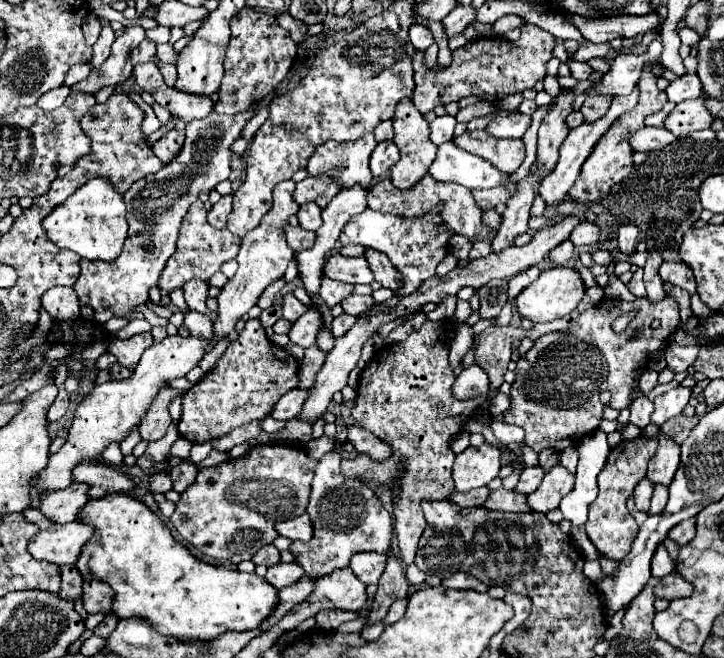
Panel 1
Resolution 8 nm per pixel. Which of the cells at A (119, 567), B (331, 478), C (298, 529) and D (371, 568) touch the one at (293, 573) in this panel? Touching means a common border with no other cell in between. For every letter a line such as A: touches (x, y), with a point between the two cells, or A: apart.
A: touches (271, 584)
B: touches (300, 566)
C: apart
D: apart

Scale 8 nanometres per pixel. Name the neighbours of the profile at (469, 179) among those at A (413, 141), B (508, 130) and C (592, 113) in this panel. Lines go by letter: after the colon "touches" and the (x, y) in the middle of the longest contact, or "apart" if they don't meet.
A: touches (433, 160)
B: apart
C: apart

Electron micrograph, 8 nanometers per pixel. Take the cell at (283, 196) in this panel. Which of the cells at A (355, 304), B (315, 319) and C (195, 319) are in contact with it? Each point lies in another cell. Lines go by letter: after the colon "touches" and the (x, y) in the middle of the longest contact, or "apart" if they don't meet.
A: apart
B: apart
C: touches (212, 329)

